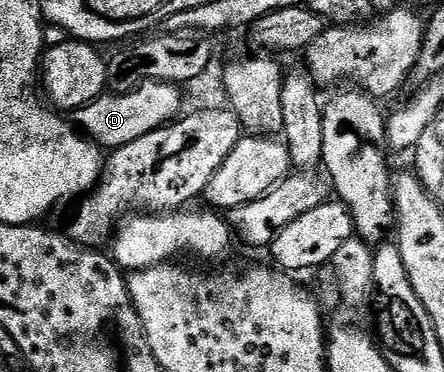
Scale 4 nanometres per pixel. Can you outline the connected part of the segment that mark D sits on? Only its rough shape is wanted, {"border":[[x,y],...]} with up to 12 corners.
{"border":[[145,83],[73,112],[99,147],[123,147],[179,118],[181,90]]}

